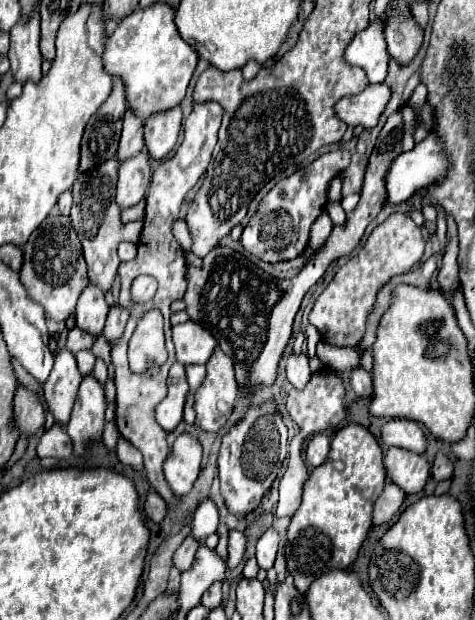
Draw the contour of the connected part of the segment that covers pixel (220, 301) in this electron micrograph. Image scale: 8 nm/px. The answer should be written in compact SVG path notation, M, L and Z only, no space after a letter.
M409 105L401 107L387 119L377 137L377 145L369 157L359 205L347 215L343 225L333 223L333 231L323 243L323 247L305 263L305 267L293 279L275 279L261 271L245 255L229 247L215 247L213 251L209 251L209 255L203 259L201 269L189 267L189 287L185 293L187 313L193 321L209 329L217 339L221 351L233 359L239 387L253 389L255 385L275 383L279 359L289 343L293 319L299 311L305 293L323 277L325 269L333 261L343 255L349 255L359 245L365 227L377 217L377 213L385 205L385 173L391 161L399 153L411 151L415 147L413 127L415 113Z

